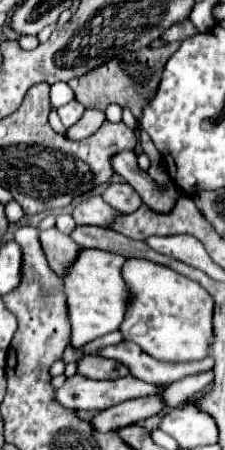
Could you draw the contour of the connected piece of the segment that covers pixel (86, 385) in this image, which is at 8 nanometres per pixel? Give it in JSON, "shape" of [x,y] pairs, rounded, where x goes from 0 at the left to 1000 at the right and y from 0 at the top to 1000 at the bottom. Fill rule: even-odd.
{"shape":[[[324,833],[298,838],[262,864],[244,864],[244,891],[316,913],[449,913],[573,887],[698,878],[724,864],[724,856],[671,856],[582,833],[502,847],[431,847],[369,833]]]}

